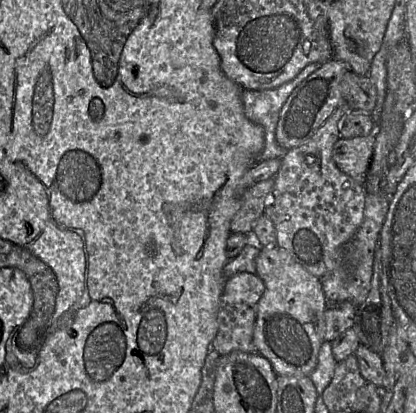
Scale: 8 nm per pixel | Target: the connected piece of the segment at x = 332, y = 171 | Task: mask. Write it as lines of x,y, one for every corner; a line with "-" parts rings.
347,103
340,105
308,141
287,151
281,158
281,167
274,176
273,189
265,201
265,214
276,230
276,245
287,250
301,266
318,279
332,269
338,248
356,233
364,218
367,194
365,183
358,183
342,172
332,157
334,144
340,138
338,122
349,110
351,108

